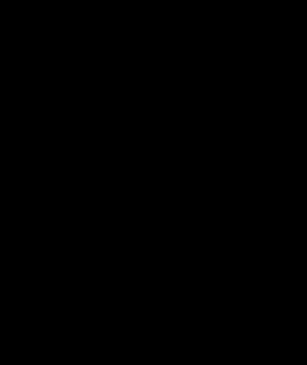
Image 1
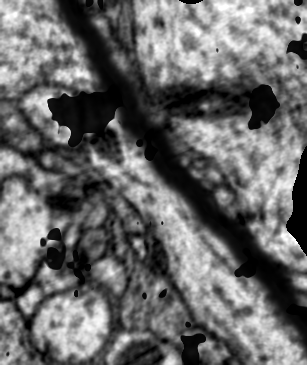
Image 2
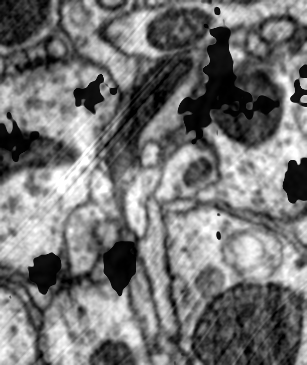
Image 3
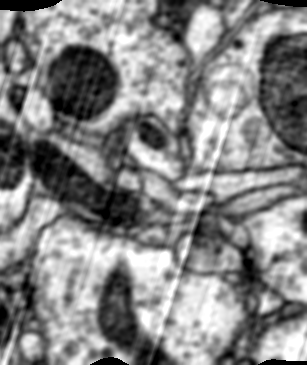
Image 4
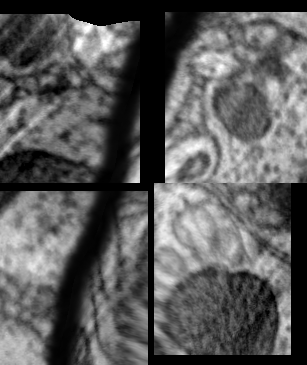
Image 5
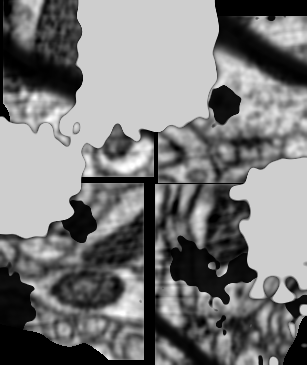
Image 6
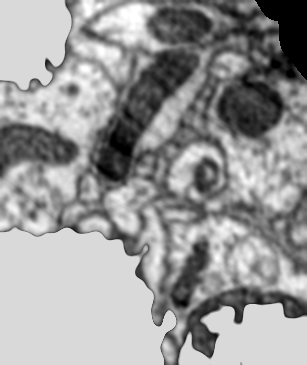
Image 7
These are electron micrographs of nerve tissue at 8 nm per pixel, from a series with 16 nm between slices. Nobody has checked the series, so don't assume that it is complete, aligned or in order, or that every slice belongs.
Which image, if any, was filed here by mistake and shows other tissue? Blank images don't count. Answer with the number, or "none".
2

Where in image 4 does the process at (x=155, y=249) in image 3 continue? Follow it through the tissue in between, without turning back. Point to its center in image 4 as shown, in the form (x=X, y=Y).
(x=225, y=185)

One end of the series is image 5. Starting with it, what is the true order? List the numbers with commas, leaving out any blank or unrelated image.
5, 7, 6, 3, 4

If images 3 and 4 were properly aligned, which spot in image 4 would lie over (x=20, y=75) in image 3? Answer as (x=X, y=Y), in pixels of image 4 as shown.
(x=40, y=315)

